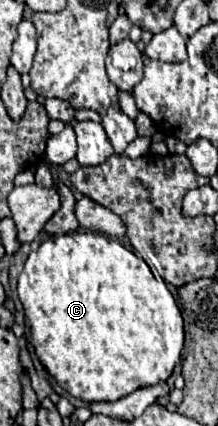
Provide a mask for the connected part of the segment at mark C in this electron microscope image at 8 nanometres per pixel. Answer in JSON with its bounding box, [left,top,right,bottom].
[18,232,184,402]

